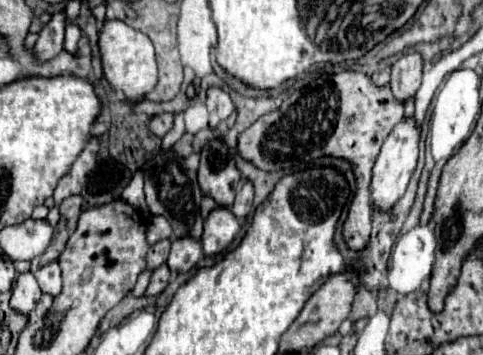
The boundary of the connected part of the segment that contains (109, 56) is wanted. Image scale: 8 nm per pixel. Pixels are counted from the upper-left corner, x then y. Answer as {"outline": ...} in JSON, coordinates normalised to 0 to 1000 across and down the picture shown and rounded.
{"outline":[[[219,56],[207,79],[207,146],[215,180],[215,220],[224,225],[228,248],[248,254],[257,265],[261,287],[286,293],[323,248],[327,231],[323,158],[319,130],[302,96],[273,85],[265,68],[248,56]]]}

